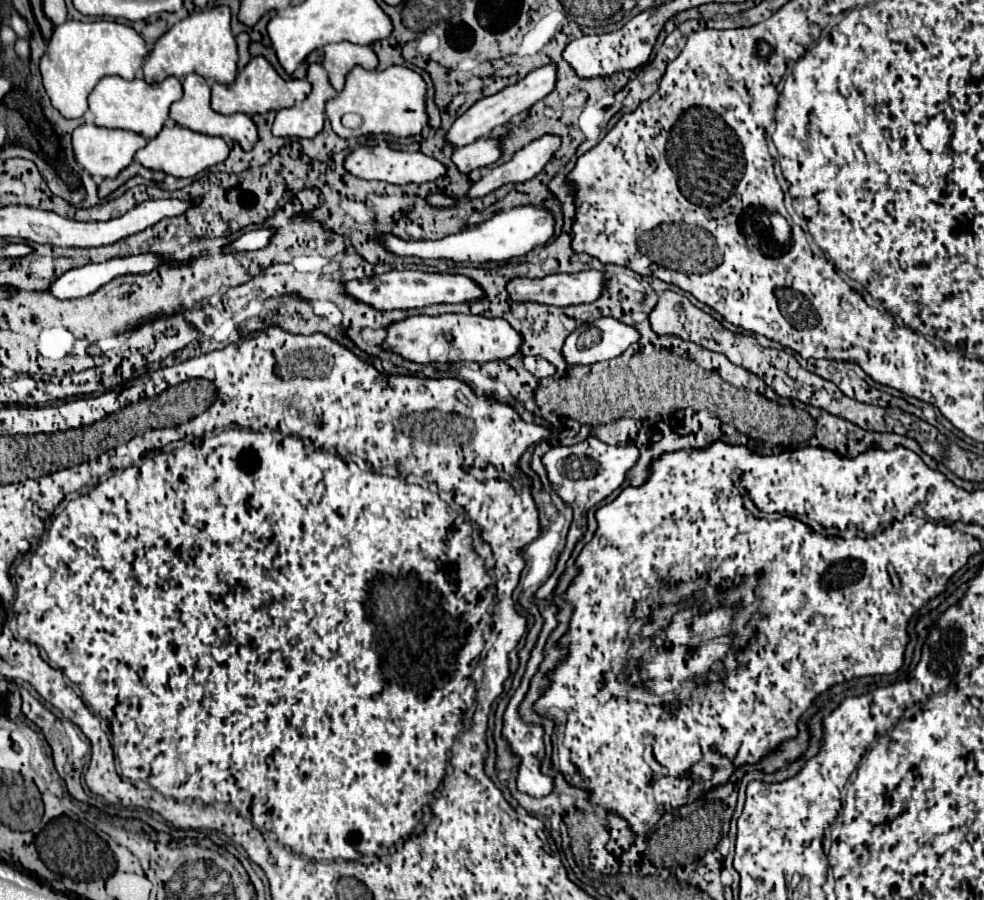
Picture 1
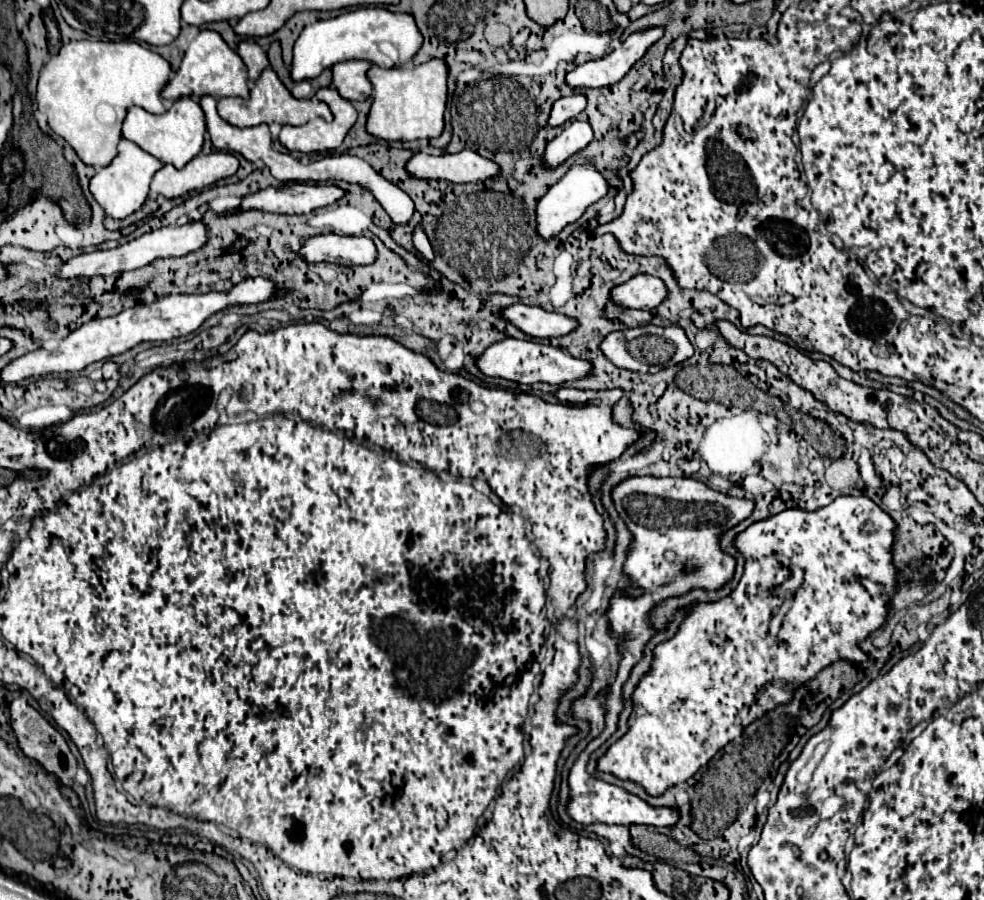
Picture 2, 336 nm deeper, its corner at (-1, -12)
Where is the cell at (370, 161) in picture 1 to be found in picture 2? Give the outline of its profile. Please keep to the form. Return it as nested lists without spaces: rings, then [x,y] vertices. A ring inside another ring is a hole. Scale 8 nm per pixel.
[[[461,150],[457,154],[441,154],[441,156],[415,154],[407,162],[405,170],[415,178],[425,178],[425,180],[445,178],[455,184],[487,180],[501,174],[499,164],[479,156],[473,150]]]

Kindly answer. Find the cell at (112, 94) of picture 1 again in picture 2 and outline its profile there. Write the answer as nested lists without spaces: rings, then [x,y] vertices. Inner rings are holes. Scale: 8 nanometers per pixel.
[[[191,98],[173,102],[173,106],[165,114],[151,114],[137,106],[129,108],[127,118],[123,122],[123,136],[127,140],[135,142],[139,148],[153,154],[163,164],[173,164],[175,168],[183,168],[189,160],[193,160],[203,150],[205,132],[207,132],[205,112]]]

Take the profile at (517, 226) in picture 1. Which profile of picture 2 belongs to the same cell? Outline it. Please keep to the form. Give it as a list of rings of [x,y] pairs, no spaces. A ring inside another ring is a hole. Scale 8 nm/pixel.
[[[583,162],[583,164],[571,166],[567,170],[567,174],[557,184],[553,184],[549,188],[549,192],[537,204],[537,228],[539,228],[539,234],[545,240],[549,240],[551,236],[557,236],[567,224],[571,224],[577,218],[581,218],[583,212],[593,202],[603,198],[607,192],[609,192],[609,184],[607,184],[605,176],[591,162]]]

